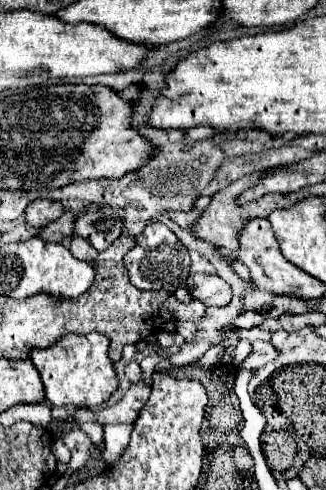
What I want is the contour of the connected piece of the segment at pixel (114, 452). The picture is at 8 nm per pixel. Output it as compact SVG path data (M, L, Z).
M102 425L104 427L104 461L106 465L116 465L128 447L132 425Z

